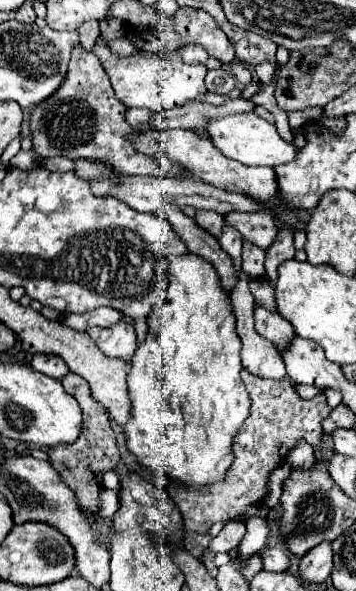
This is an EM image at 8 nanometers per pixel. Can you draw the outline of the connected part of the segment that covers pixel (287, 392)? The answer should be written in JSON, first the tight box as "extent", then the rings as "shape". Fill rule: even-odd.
{"extent":[166,370,332,534],"shape":[[[242,370],[240,375],[250,394],[252,406],[250,416],[240,426],[238,442],[234,442],[232,446],[234,462],[226,472],[226,478],[200,488],[172,480],[166,484],[166,492],[182,510],[186,530],[196,534],[206,534],[212,524],[242,518],[248,508],[264,504],[268,496],[268,478],[280,466],[282,452],[286,452],[288,456],[288,452],[296,448],[300,440],[306,440],[314,448],[318,448],[324,442],[322,422],[328,418],[328,412],[332,412],[324,396],[318,394],[312,400],[304,400],[296,396],[294,384],[290,380],[264,380],[246,370]]]}

